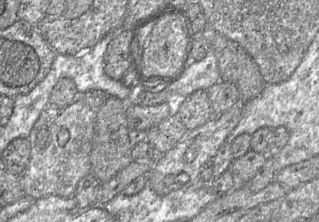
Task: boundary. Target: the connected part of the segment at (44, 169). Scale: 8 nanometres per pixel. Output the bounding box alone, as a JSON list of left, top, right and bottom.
[20,97,96,199]

